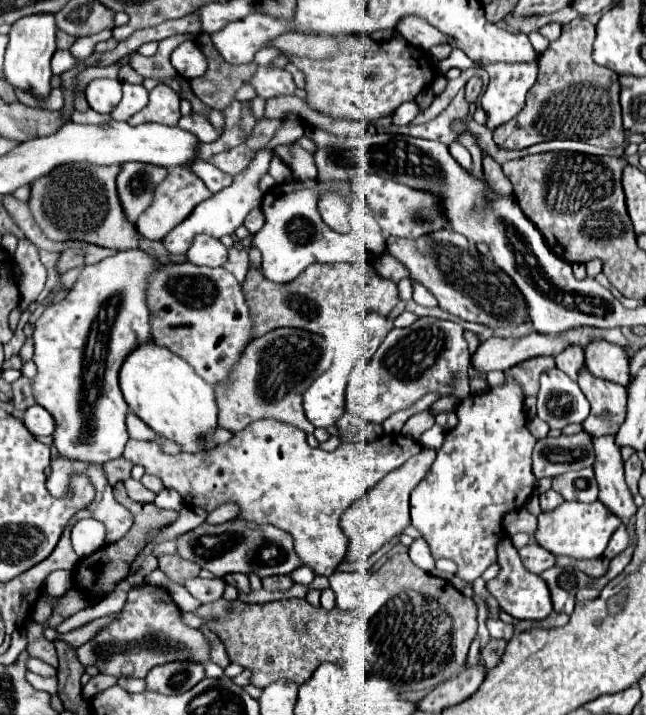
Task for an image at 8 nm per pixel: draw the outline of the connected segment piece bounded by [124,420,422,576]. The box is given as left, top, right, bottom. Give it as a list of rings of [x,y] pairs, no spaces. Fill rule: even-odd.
[[[258,420],[248,424],[248,428],[244,428],[242,432],[236,432],[226,444],[195,454],[181,452],[169,455],[156,440],[146,442],[130,438],[124,450],[124,458],[132,464],[144,466],[146,474],[158,476],[164,486],[176,490],[190,508],[202,508],[210,514],[218,506],[232,502],[240,506],[238,518],[256,524],[272,524],[290,532],[294,536],[294,550],[298,552],[302,562],[310,566],[316,574],[330,576],[344,560],[348,550],[348,538],[340,528],[342,512],[350,504],[354,504],[366,490],[374,488],[386,474],[400,468],[410,456],[418,454],[420,450],[422,446],[416,440],[410,440],[402,434],[384,434],[384,438],[374,442],[342,442],[334,452],[324,452],[320,448],[310,448],[306,442],[306,434],[296,426],[288,426],[278,420]]]

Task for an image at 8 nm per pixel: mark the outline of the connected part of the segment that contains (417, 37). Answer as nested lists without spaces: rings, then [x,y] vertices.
[[[408,16],[404,18],[396,30],[416,48],[422,46],[424,52],[428,52],[432,46],[438,46],[438,44],[452,44],[452,40],[448,40],[448,36],[444,36],[440,30],[432,28],[428,22],[424,22],[422,18],[416,18],[416,16]]]

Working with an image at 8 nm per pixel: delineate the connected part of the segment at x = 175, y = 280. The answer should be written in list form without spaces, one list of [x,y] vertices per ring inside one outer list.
[[[190,262],[162,266],[158,272],[152,274],[148,286],[148,308],[152,340],[156,344],[166,346],[184,360],[188,360],[210,386],[228,384],[232,370],[240,360],[240,354],[246,350],[246,344],[254,338],[254,322],[250,318],[250,310],[244,300],[240,282],[226,268],[208,268]]]

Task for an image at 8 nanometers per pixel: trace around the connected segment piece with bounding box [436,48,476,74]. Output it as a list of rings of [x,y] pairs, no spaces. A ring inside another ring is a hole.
[[[454,48],[452,54],[450,54],[446,60],[436,62],[436,66],[442,70],[442,74],[446,74],[446,70],[452,68],[452,66],[458,66],[458,68],[472,68],[472,66],[476,66],[476,62],[468,60],[468,56],[466,56],[464,52],[460,52],[460,48]]]

